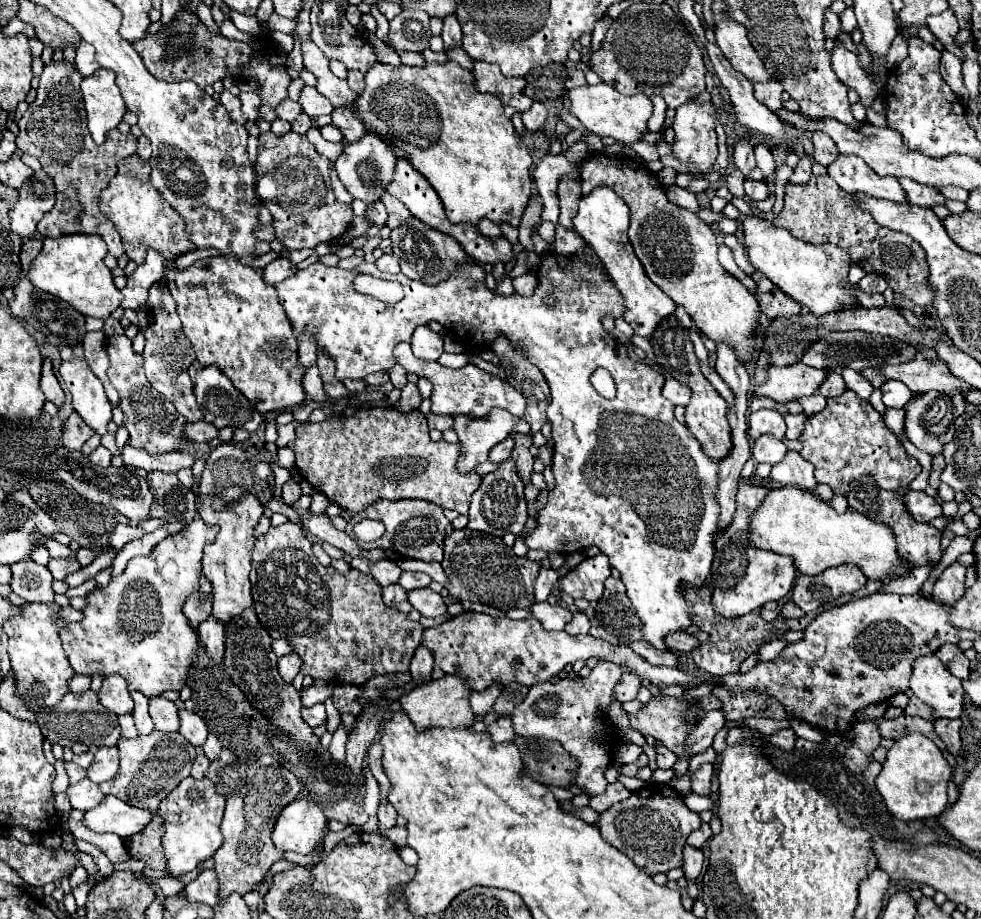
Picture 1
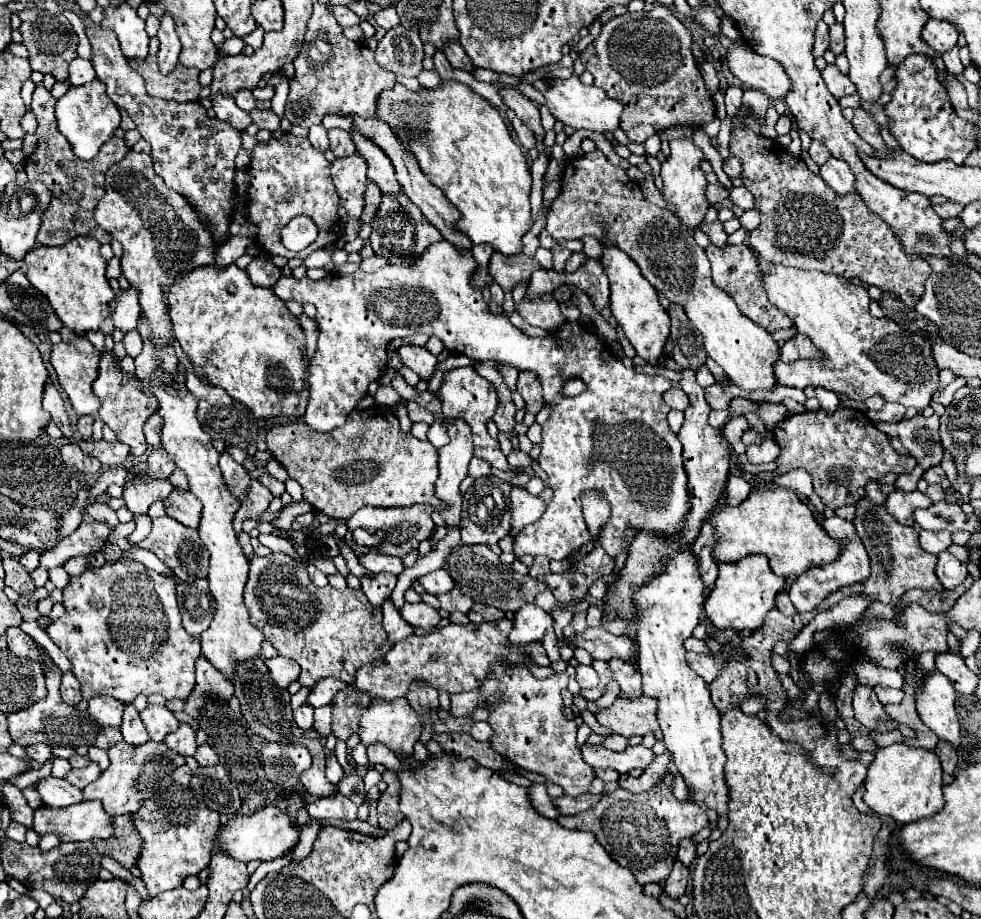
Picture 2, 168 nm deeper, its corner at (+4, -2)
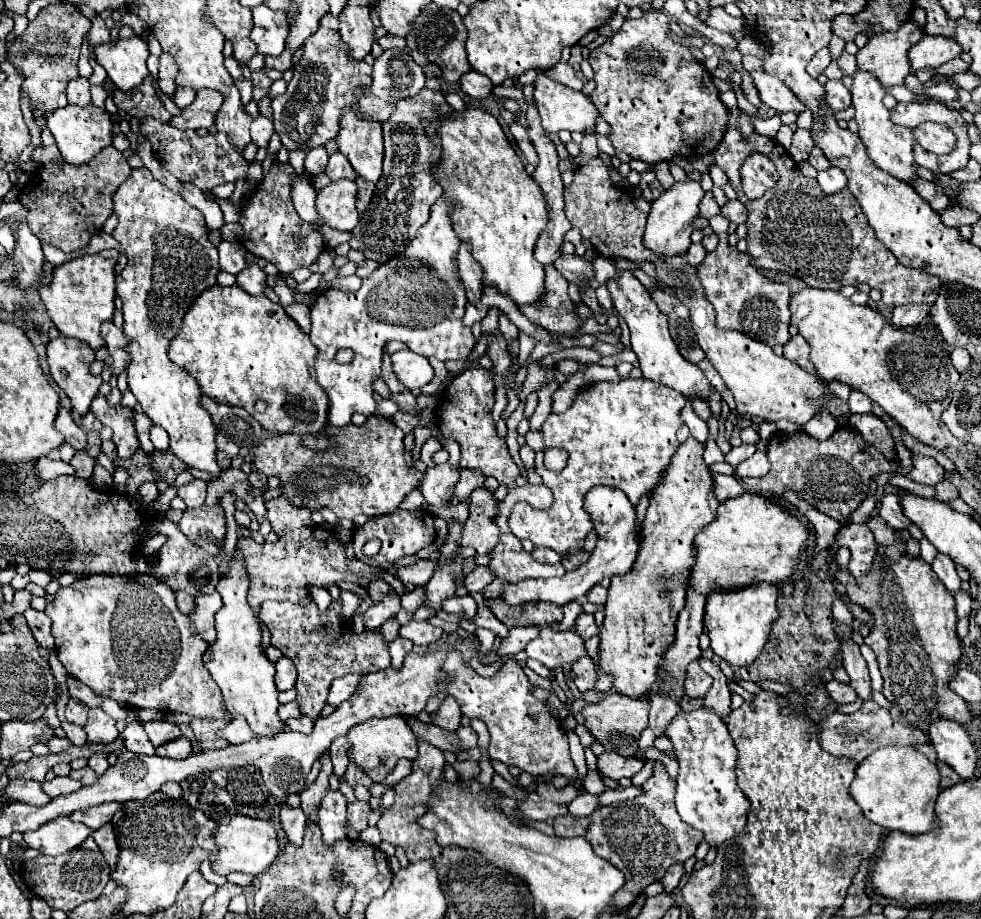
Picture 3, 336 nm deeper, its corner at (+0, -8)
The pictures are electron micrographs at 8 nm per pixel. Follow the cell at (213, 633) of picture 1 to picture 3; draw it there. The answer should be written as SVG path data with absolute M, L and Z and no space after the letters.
M224 715L224 719L216 719L216 721L212 721L212 719L192 719L190 727L194 731L198 747L200 749L218 749L218 747L228 745L224 739L216 737L216 731L222 729L226 723L228 723L228 715Z

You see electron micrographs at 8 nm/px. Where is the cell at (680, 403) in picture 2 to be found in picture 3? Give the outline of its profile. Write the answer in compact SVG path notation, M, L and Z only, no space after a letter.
M686 405L686 407L682 409L682 417L684 417L684 423L686 423L688 429L690 429L690 435L692 435L698 443L706 445L706 441L708 441L706 421L702 421L702 419L694 413L694 409L692 409L690 405Z

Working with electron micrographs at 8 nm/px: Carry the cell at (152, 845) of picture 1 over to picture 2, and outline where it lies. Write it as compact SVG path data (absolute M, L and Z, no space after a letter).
M120 815L114 819L114 835L110 839L96 839L94 845L100 853L104 855L110 855L114 857L118 863L122 863L126 869L134 867L140 853L142 853L142 847L144 847L144 841L142 837L138 835L136 827L134 827L134 819L132 815Z

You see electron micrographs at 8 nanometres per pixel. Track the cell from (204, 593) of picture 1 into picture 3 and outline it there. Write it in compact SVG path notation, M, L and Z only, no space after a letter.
M212 593L212 595L200 595L196 597L196 607L194 607L194 613L190 615L190 619L196 623L198 627L198 633L214 643L216 641L216 629L214 629L214 615L216 611L222 607L222 597L220 593Z

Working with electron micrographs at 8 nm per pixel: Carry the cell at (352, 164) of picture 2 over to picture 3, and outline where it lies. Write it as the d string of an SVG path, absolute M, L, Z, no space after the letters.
M338 181L318 191L316 211L318 211L320 221L324 221L326 225L338 231L352 231L358 225L356 183Z

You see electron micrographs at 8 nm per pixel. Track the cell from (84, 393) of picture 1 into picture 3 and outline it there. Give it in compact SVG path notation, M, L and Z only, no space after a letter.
M64 335L50 339L48 343L48 369L52 379L56 381L56 385L70 397L72 407L84 415L90 411L90 403L92 399L98 395L98 387L102 385L100 377L94 377L90 373L90 363L94 361L94 349L90 345L84 345L84 341L80 339L68 339Z

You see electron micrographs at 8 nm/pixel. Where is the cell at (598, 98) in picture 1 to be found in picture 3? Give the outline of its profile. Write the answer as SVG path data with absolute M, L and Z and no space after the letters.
M540 73L534 83L534 105L540 113L544 131L558 133L562 129L584 133L588 127L596 125L596 107L590 97L574 91L544 73Z

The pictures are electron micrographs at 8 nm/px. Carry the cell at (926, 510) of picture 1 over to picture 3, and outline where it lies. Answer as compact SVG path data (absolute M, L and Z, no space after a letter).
M884 495L880 501L880 517L894 529L908 529L910 521L904 517L902 509L900 509L900 501L898 495Z

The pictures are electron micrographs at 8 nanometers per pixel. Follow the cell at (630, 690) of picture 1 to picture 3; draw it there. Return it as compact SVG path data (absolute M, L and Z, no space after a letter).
M580 657L572 663L572 673L574 673L574 683L580 691L588 691L588 689L594 689L594 683L596 683L596 669L590 661L590 657Z

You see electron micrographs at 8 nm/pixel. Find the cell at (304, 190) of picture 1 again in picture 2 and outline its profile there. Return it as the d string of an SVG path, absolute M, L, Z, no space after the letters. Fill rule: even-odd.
M284 133L282 137L272 137L270 141L258 141L252 151L252 163L248 167L250 177L250 201L248 215L258 225L258 245L270 255L282 255L290 259L292 255L308 257L312 251L334 243L342 235L338 207L340 199L336 187L330 179L330 161L324 157L324 151L312 147L306 137L294 137ZM296 215L306 215L318 227L318 239L300 253L288 251L280 241L282 227Z

